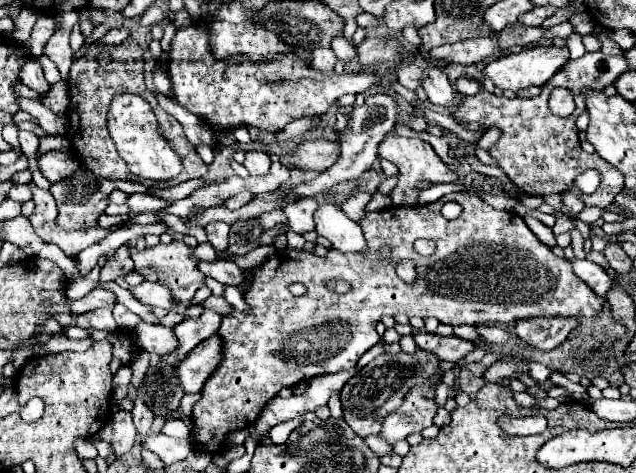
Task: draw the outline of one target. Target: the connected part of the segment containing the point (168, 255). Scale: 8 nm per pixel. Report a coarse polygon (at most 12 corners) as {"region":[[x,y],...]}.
{"region":[[180,239],[138,251],[134,271],[188,303],[206,275]]}

